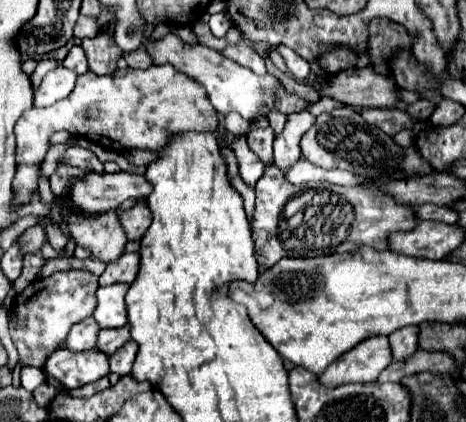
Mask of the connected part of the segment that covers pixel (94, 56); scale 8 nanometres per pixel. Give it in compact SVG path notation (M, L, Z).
M106 33L96 35L94 39L82 39L82 47L88 57L88 67L96 75L112 75L116 71L116 61L122 51L116 47L116 41Z

